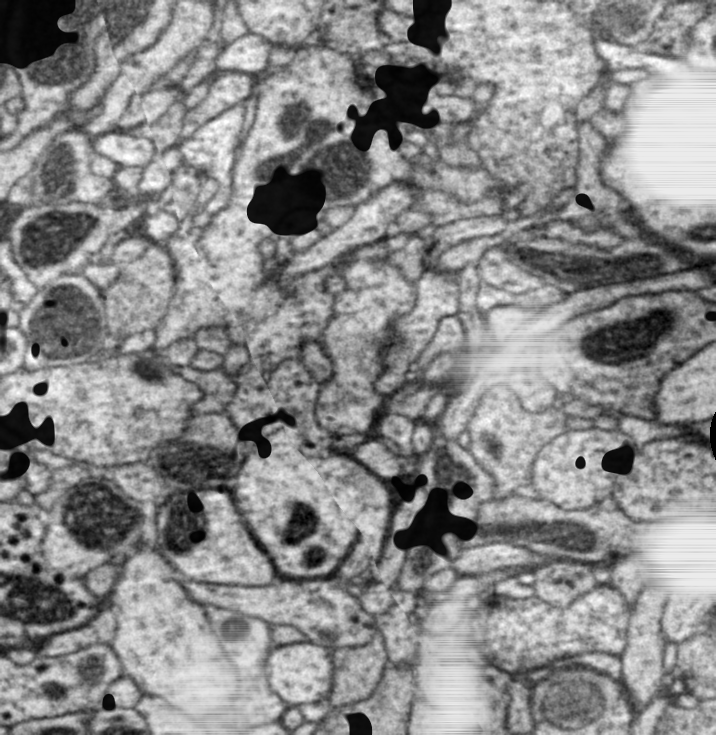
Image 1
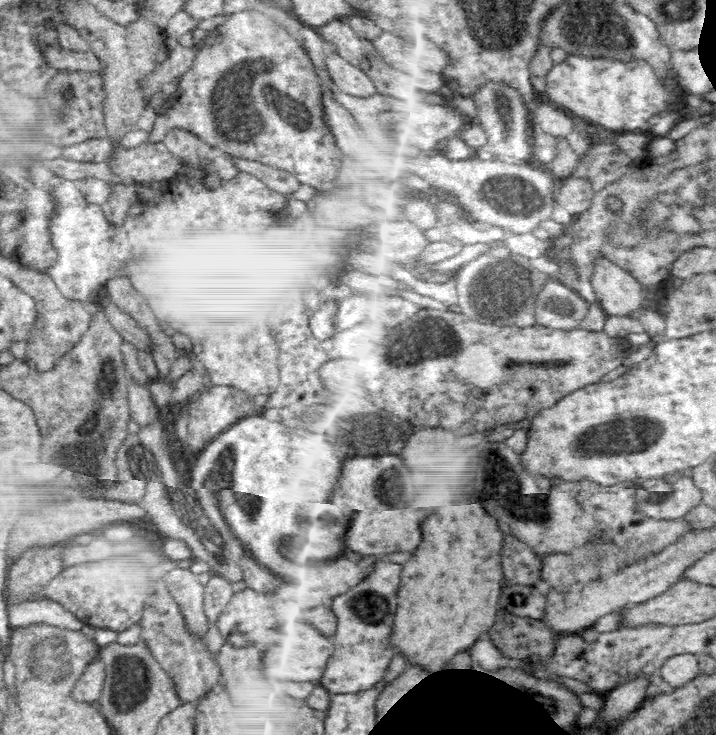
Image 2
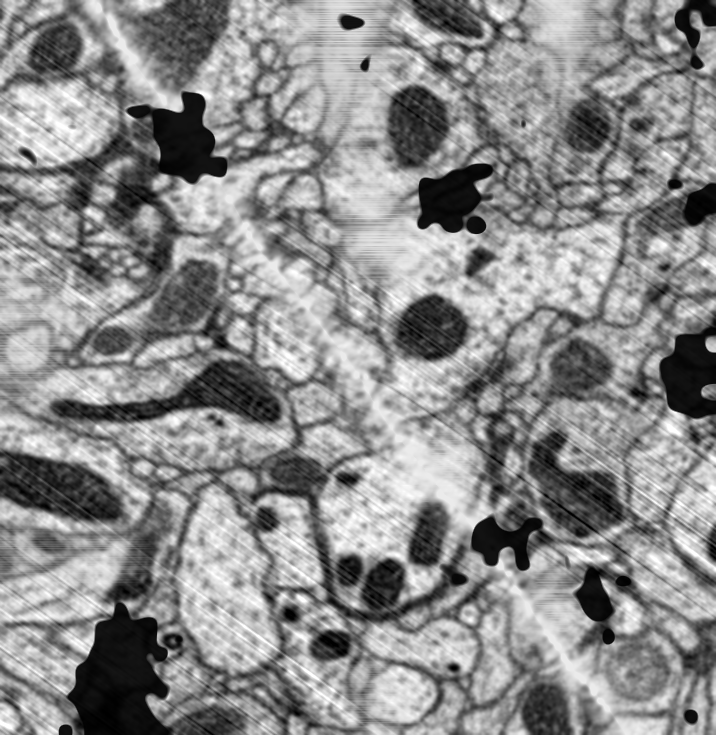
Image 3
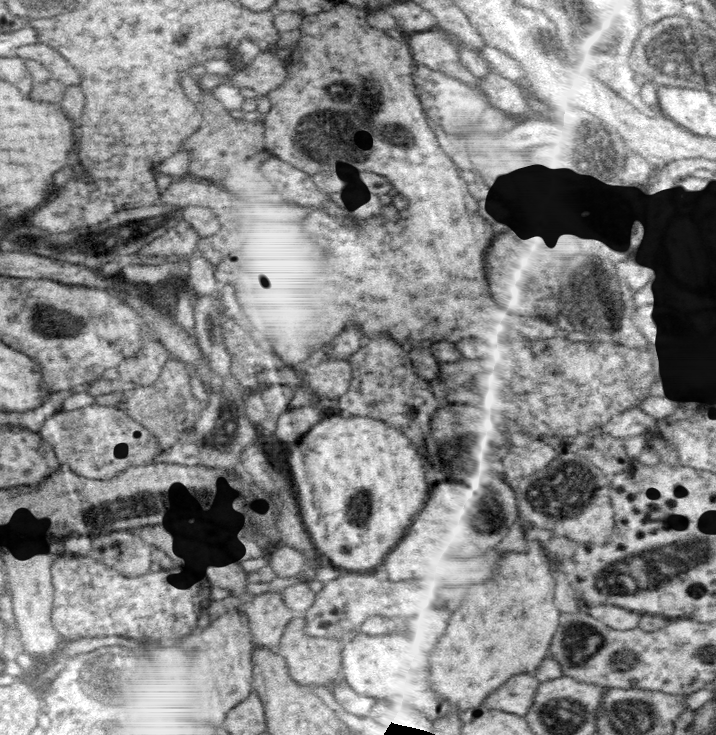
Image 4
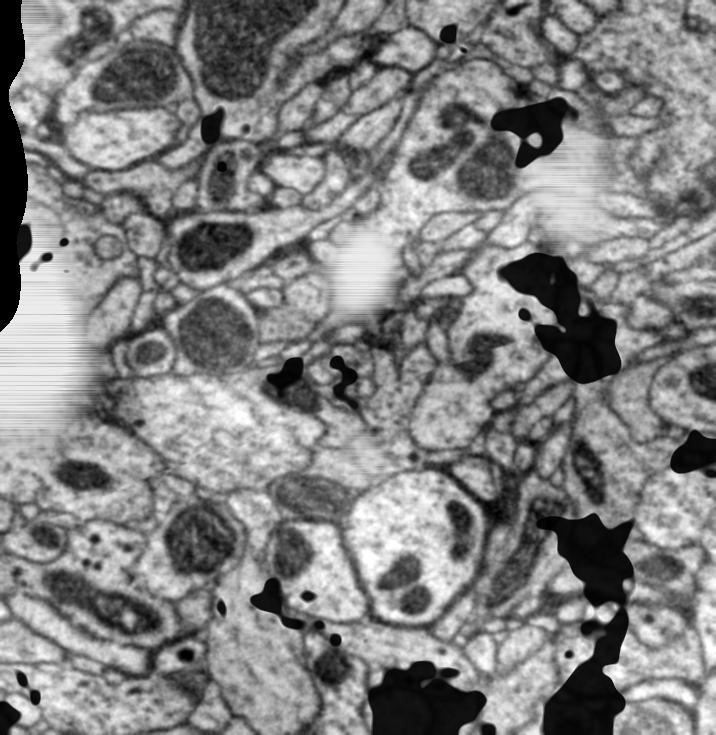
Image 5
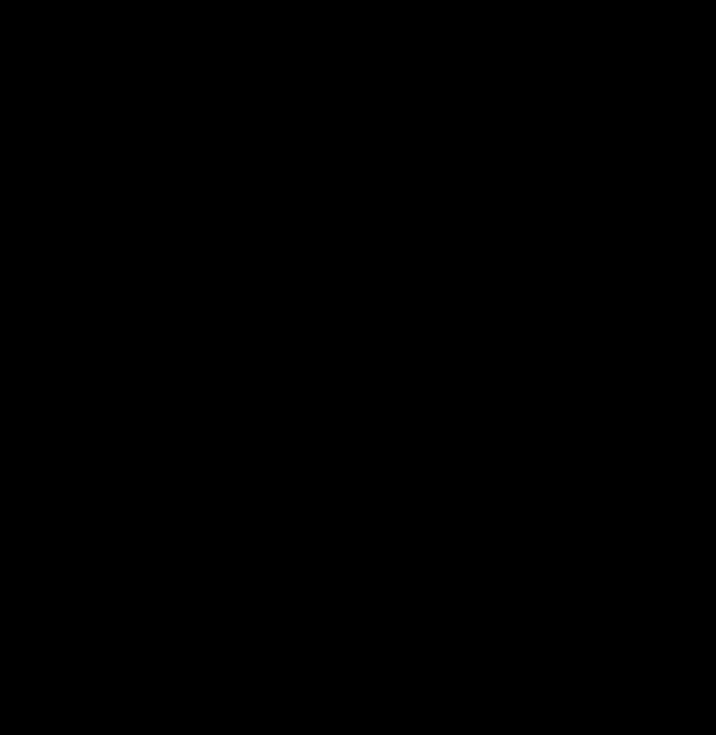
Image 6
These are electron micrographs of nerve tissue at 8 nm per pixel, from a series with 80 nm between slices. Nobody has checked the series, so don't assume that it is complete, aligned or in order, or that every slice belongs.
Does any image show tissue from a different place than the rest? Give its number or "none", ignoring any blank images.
none

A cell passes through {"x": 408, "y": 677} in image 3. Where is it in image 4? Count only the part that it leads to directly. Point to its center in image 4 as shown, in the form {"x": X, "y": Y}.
{"x": 374, "y": 667}

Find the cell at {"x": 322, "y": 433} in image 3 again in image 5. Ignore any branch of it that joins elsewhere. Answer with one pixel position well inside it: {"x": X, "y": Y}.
{"x": 321, "y": 492}

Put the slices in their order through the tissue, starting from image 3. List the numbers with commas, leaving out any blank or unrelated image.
3, 2, 5, 1, 4

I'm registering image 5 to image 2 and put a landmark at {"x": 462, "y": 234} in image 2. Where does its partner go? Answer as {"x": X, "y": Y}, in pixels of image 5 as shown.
{"x": 260, "y": 283}

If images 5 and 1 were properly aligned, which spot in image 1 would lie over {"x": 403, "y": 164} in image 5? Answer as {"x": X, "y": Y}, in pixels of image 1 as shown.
{"x": 254, "y": 166}

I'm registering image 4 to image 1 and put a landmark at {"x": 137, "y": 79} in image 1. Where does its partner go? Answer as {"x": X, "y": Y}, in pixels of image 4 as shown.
{"x": 521, "y": 35}

